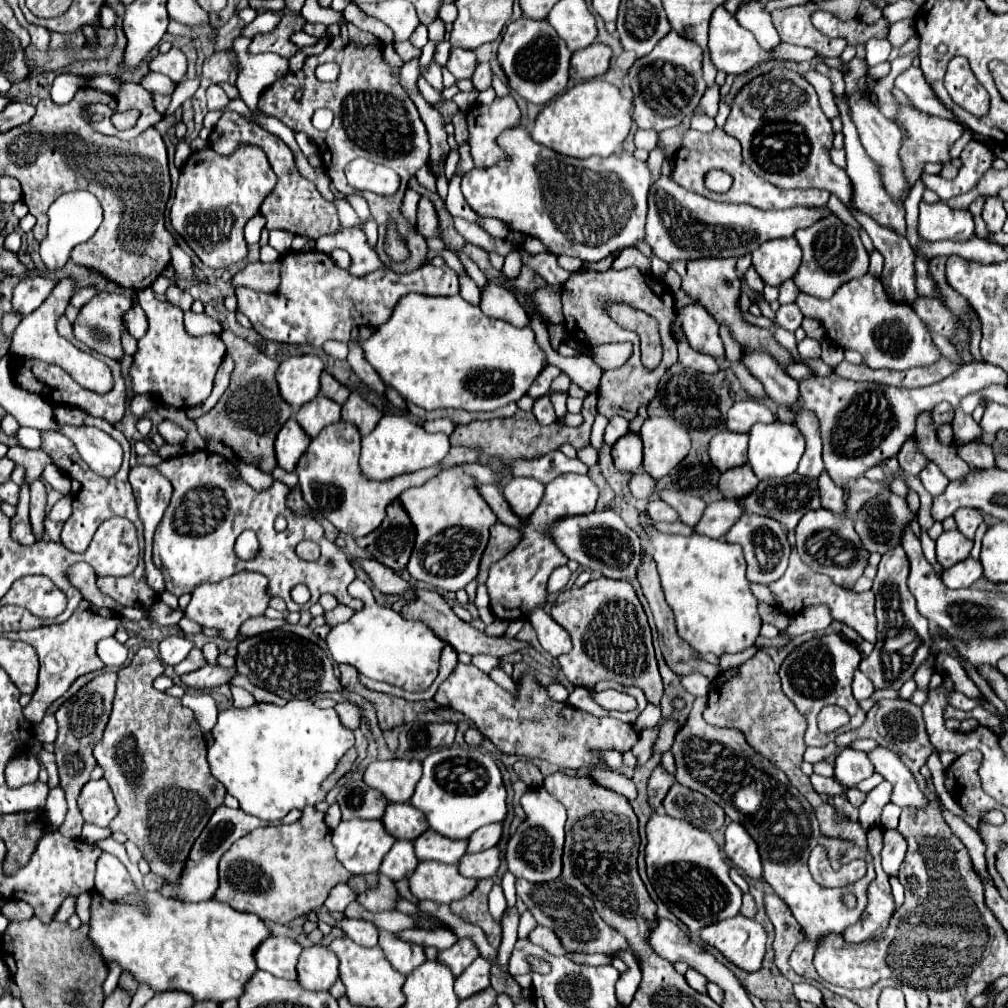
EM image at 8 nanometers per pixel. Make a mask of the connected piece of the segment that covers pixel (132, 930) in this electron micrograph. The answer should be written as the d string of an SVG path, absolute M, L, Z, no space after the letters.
M108 838L96 845L119 858L138 891L148 895L148 915L136 911L136 907L106 901L100 893L92 895L90 939L96 941L104 961L118 961L124 971L134 973L138 983L148 983L156 993L180 989L194 995L196 1001L216 999L222 1003L232 997L238 999L244 993L244 985L258 971L254 951L272 935L266 923L258 915L234 911L228 903L216 899L182 903L150 893L144 889L138 865L128 859L123 844Z

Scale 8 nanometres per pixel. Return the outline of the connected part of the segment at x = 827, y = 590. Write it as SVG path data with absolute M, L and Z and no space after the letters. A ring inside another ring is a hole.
M792 551L790 555L790 565L788 571L784 573L782 579L778 579L776 583L770 585L770 591L776 595L776 605L786 611L786 613L800 613L802 609L810 607L810 605L818 605L818 603L826 603L832 609L832 617L836 621L842 621L846 625L850 625L852 629L856 629L866 641L876 643L876 615L874 615L874 593L866 591L866 593L850 593L846 589L842 589L840 585L834 585L826 575L814 573L812 569L808 569L796 551Z

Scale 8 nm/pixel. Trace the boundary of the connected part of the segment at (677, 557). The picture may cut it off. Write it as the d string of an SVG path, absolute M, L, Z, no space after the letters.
M652 533L654 561L658 563L658 573L662 579L662 589L668 605L674 611L678 635L698 653L714 653L722 657L724 653L740 653L752 647L758 639L762 619L758 615L758 599L750 591L746 579L746 563L740 545L730 545L722 539L708 539L700 535L664 535Z

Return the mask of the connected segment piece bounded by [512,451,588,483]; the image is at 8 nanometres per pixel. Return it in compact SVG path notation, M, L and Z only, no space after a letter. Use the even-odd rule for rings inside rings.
M552 451L540 459L532 461L516 461L512 465L512 475L514 477L534 477L542 483L550 483L558 475L564 473L588 473L588 467L580 459L568 459L562 451Z

